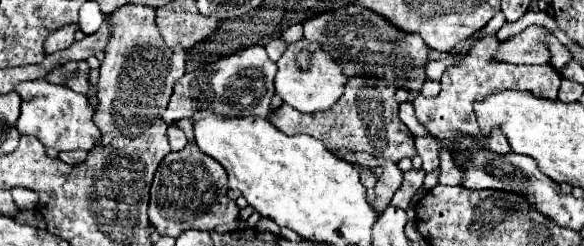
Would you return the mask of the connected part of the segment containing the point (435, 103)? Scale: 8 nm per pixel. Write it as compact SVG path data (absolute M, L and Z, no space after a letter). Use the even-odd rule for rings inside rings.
M486 35L486 37L476 39L476 43L468 51L468 55L462 59L462 63L452 65L444 71L442 81L440 81L442 91L436 97L424 97L422 93L416 95L416 99L412 101L414 109L416 109L416 117L432 135L454 141L456 133L468 133L468 135L476 135L484 143L486 149L496 151L496 153L508 153L510 145L500 131L494 131L494 135L490 135L490 137L480 135L480 129L478 129L478 123L474 117L474 109L472 109L472 101L484 99L484 95L490 95L490 93L496 93L502 89L532 91L534 95L544 95L546 99L556 99L562 75L552 65L502 63L496 59L500 45L502 45L502 41L496 35Z

